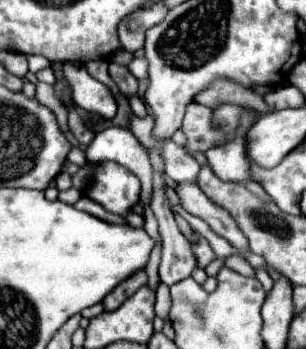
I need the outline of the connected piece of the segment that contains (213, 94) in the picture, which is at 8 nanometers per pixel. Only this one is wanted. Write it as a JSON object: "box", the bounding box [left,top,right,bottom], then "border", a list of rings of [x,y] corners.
{"box":[194,79,270,115],"border":[[[216,79],[210,85],[210,89],[204,89],[204,93],[198,93],[194,97],[194,101],[204,103],[212,109],[218,105],[224,105],[224,103],[234,103],[234,105],[248,105],[248,107],[260,111],[262,115],[270,113],[264,97],[252,97],[252,91],[248,87],[234,85],[228,79]]]}

